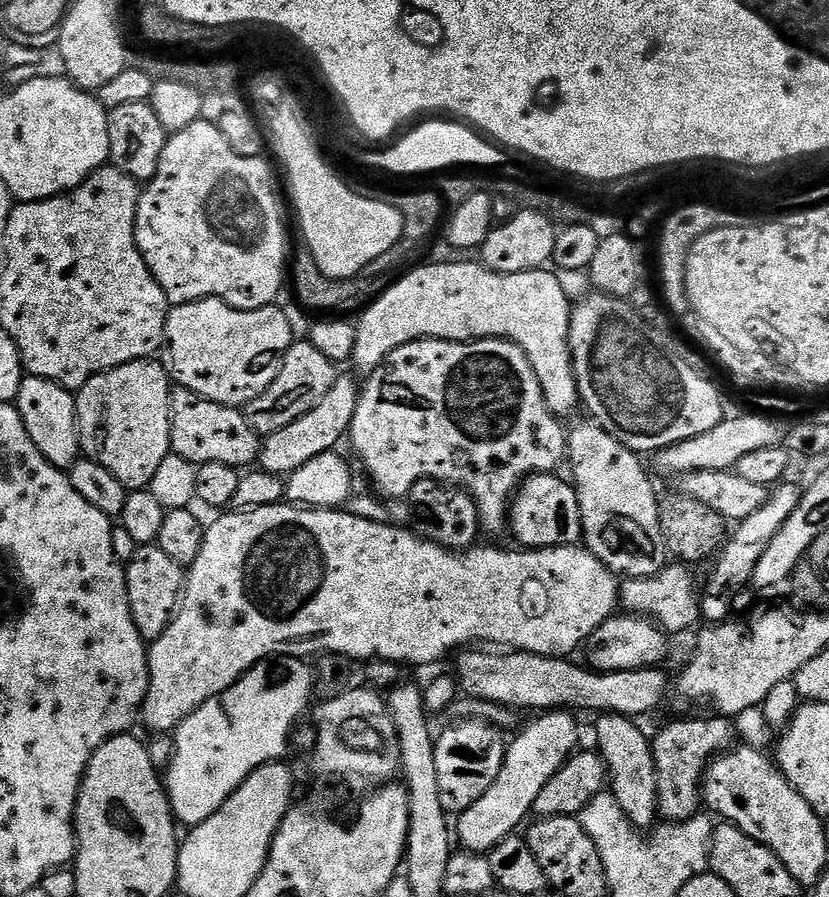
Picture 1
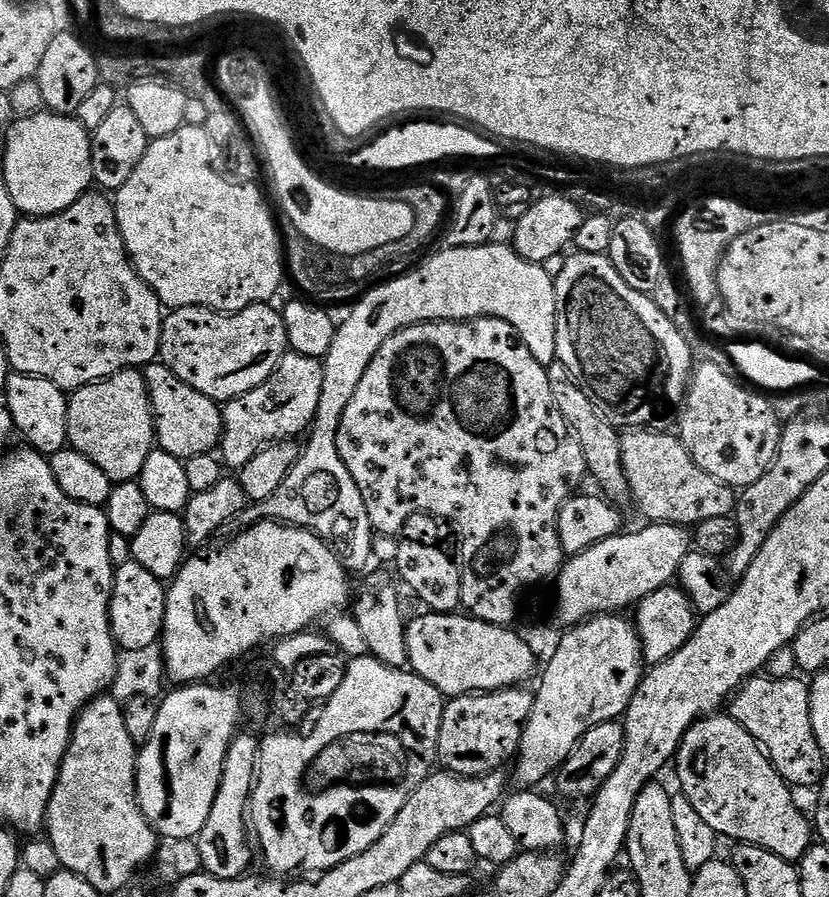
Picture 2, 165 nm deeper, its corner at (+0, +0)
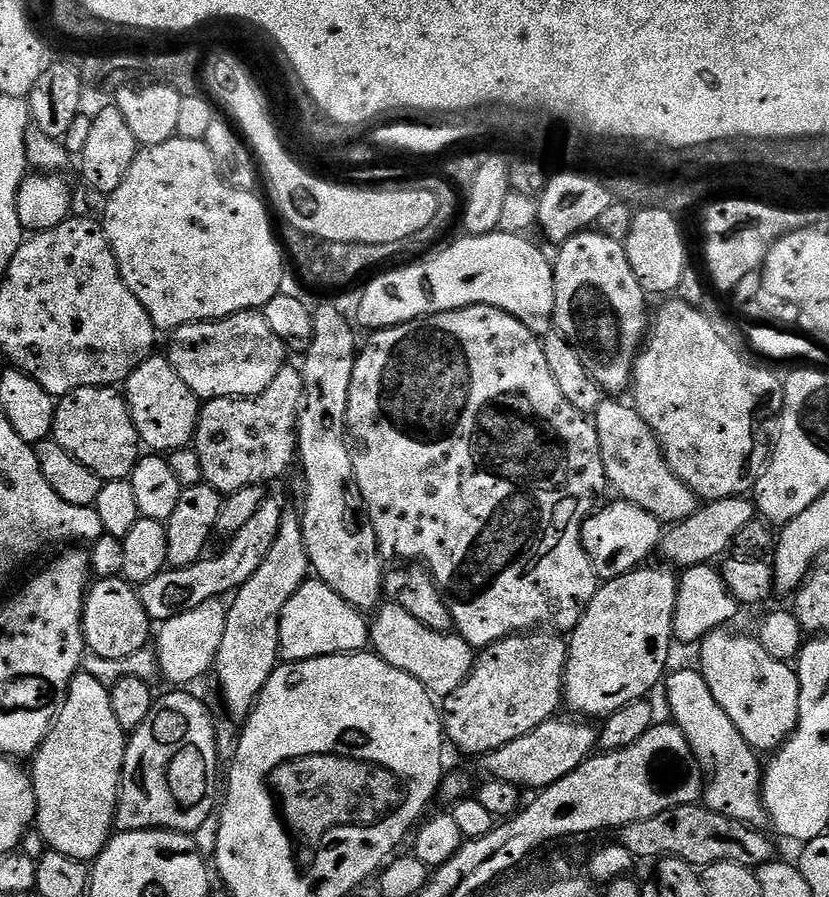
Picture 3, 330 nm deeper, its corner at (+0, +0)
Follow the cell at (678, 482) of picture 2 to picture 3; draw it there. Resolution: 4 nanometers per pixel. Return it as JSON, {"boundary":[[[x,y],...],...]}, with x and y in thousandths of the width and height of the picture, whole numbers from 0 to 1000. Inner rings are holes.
{"boundary":[[[731,444],[717,460],[717,472],[733,537],[747,556],[774,564],[774,569],[789,573],[801,586],[819,584],[840,572],[842,555],[837,546],[808,524],[789,479],[784,479],[761,449],[752,450],[748,444]]]}

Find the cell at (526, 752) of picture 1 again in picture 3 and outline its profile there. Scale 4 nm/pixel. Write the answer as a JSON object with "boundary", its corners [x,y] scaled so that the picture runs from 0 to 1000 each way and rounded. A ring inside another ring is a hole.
{"boundary":[[[809,632],[766,633],[760,640],[750,640],[750,644],[727,648],[720,654],[712,676],[702,685],[697,698],[688,707],[685,719],[685,737],[680,744],[680,779],[679,784],[691,789],[691,795],[704,800],[731,800],[750,787],[766,780],[776,780],[786,766],[802,757],[806,740],[806,726],[813,719],[811,695],[818,671],[818,642]]]}

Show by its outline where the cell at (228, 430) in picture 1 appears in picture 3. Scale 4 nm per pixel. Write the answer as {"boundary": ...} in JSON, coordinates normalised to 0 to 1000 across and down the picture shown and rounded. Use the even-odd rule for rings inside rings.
{"boundary":[[[185,395],[154,418],[147,429],[162,475],[175,501],[201,506],[226,499],[235,492],[244,447],[215,421],[215,412],[197,396]]]}

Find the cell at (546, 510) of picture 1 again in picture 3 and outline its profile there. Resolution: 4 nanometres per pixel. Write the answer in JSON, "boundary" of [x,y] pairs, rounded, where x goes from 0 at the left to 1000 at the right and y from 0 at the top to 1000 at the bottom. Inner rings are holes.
{"boundary":[[[743,555],[739,559],[739,562],[730,561],[727,564],[720,565],[713,575],[708,575],[700,586],[700,596],[697,599],[717,631],[720,643],[725,648],[750,644],[750,640],[760,640],[766,633],[773,632],[780,625],[777,623],[785,615],[790,616],[795,612],[799,601],[799,585],[796,581],[789,577],[789,573],[774,569],[774,564],[765,564],[758,557]]]}

